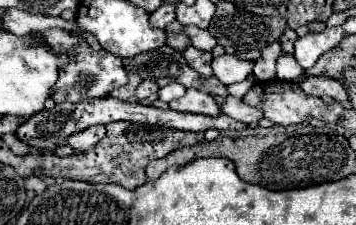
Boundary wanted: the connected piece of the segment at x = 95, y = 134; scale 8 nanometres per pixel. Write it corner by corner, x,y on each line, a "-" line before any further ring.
90,126
86,128
84,132
80,134
72,134
68,138
68,144
74,148
74,150
92,150
92,146
96,146
96,142
100,142
106,134
106,128
104,126

